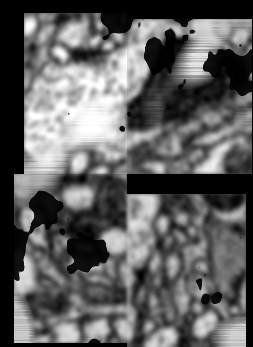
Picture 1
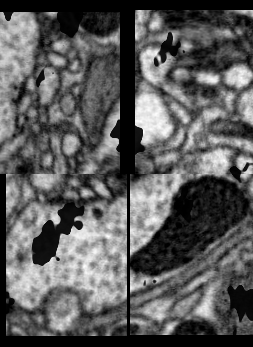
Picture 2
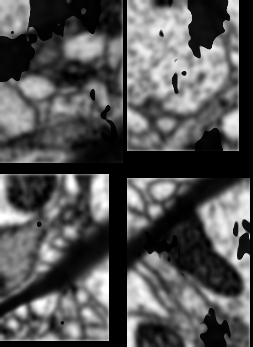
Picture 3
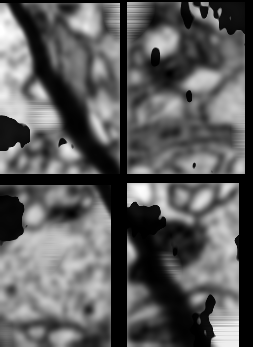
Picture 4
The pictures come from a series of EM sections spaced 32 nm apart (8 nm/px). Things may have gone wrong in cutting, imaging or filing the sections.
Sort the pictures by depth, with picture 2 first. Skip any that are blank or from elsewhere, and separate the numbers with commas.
2, 1, 3, 4

